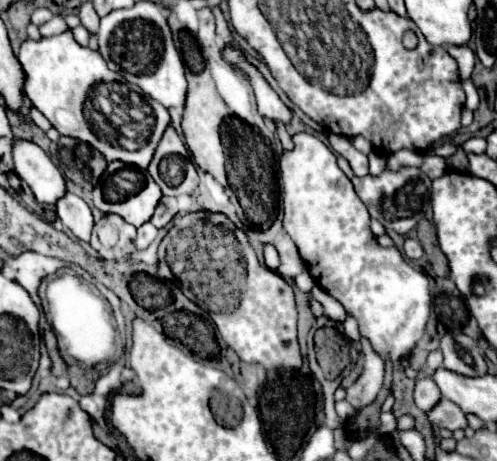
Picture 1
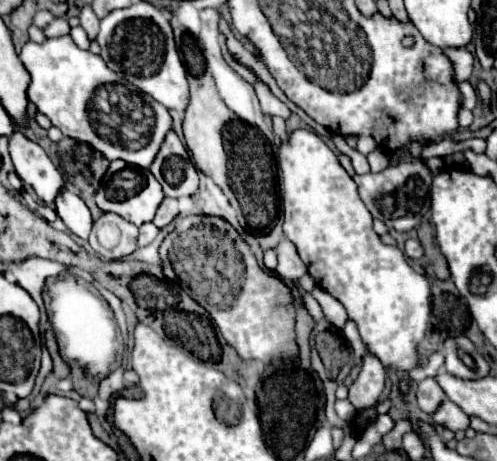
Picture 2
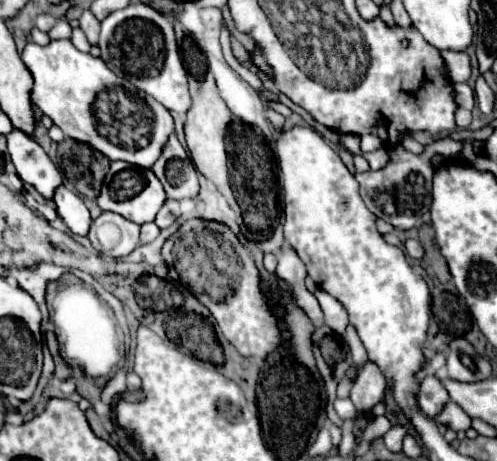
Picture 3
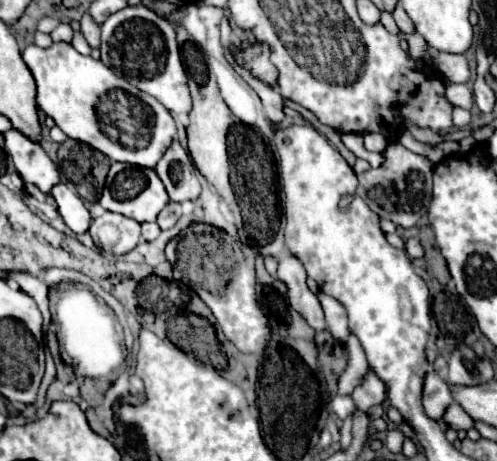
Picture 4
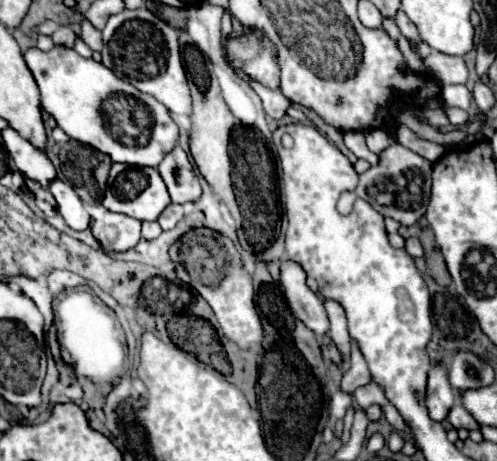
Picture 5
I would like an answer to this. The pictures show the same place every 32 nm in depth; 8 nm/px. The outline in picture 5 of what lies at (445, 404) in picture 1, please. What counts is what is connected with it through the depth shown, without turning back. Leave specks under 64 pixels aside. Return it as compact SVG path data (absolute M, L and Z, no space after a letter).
M456 402L456 404L450 408L450 412L448 412L448 422L450 422L456 430L460 430L460 428L466 428L466 430L478 428L478 422L468 414L468 410L466 410L460 402Z

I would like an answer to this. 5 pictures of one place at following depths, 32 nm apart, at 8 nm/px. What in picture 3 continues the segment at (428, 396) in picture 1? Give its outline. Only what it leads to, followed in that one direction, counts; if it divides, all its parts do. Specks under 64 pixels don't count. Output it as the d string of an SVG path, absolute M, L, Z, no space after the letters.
M426 376L420 382L418 388L418 406L426 416L436 416L440 408L448 402L448 392L444 392L444 386L436 376Z

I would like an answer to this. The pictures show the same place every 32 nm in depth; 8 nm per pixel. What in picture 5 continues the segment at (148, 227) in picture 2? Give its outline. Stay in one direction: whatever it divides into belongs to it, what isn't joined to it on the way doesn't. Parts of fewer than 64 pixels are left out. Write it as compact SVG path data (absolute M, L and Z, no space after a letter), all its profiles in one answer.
M142 222L142 238L144 240L154 240L158 238L162 232L162 228L158 226L158 222Z

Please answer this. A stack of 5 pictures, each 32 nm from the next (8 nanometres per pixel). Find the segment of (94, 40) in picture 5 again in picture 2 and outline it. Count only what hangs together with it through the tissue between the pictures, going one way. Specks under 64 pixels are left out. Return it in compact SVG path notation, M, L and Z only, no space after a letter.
M86 4L86 6L82 8L82 12L80 12L80 26L88 32L88 38L90 38L90 40L96 38L96 34L98 34L98 26L100 26L100 20L98 20L98 16L94 14L94 10L92 10L90 4Z

